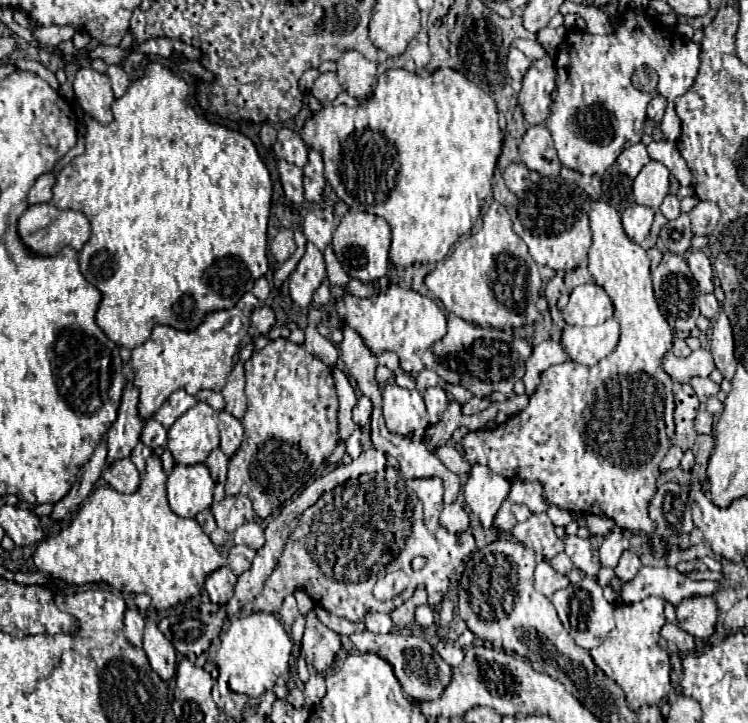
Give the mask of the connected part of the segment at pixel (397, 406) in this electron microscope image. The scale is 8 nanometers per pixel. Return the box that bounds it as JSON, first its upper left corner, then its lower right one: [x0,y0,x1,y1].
[384,383,428,435]

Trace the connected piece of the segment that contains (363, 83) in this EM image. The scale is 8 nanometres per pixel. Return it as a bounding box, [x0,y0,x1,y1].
[338,51,376,97]

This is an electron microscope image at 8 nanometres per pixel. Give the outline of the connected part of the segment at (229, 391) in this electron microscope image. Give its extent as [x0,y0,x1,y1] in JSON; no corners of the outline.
[222,363,246,419]

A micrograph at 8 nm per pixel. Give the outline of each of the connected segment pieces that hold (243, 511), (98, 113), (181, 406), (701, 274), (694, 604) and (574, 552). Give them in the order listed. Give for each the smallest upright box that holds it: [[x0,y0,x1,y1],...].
[[212,495,254,533],[74,69,114,125],[154,389,196,429],[688,251,714,293],[676,595,718,639],[556,527,602,577]]

